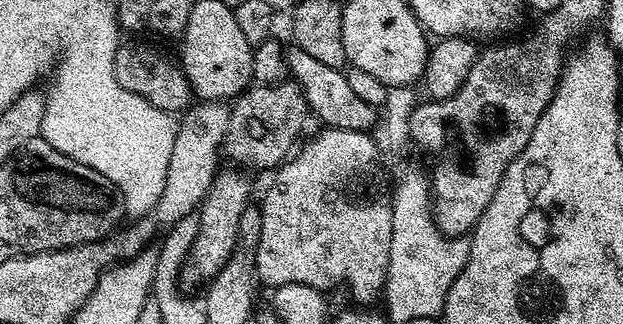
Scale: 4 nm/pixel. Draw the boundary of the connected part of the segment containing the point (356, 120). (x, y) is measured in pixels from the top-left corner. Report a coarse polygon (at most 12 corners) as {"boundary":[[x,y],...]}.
{"boundary":[[288,50],[297,82],[322,126],[372,130],[378,110],[345,73]]}

